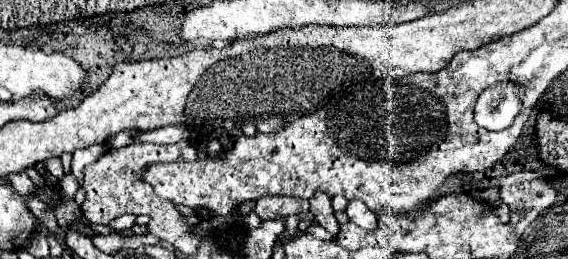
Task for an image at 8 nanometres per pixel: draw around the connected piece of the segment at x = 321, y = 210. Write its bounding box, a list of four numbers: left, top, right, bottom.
[309,193,339,237]

